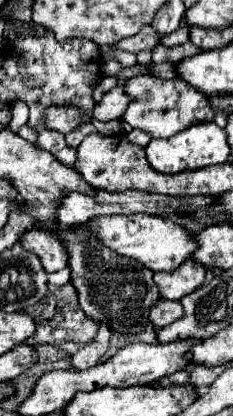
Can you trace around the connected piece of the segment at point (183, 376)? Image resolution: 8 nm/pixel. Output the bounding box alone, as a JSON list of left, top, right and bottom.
[151,369,189,387]

